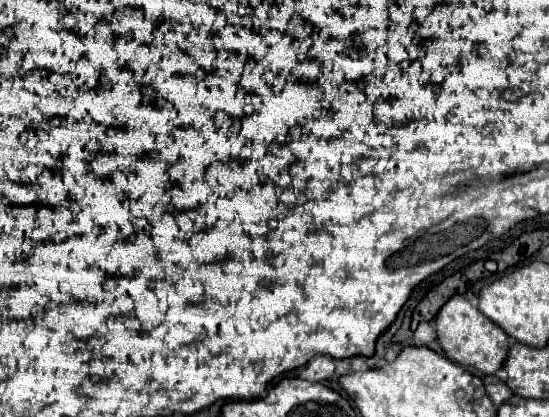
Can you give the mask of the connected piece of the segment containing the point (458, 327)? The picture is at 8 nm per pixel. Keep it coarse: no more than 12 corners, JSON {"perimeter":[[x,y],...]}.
{"perimeter":[[463,295],[433,321],[451,361],[501,369],[509,337]]}

